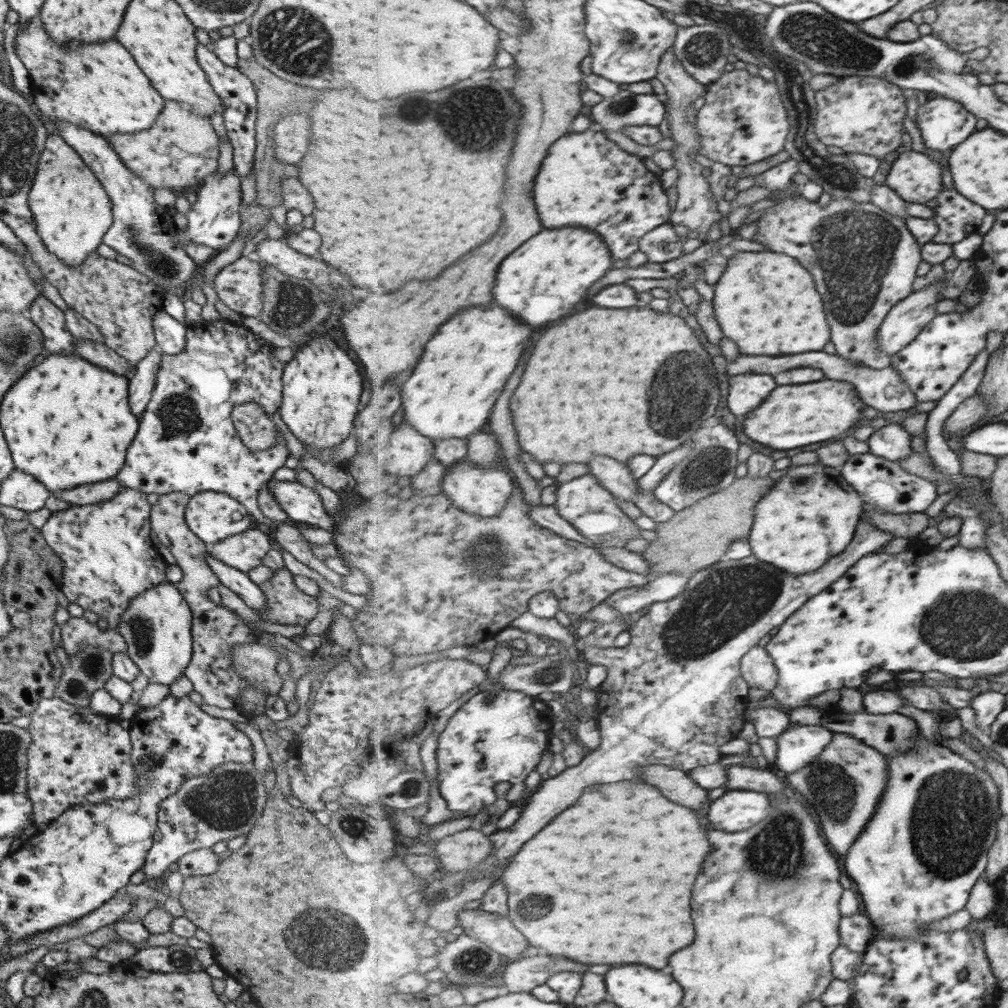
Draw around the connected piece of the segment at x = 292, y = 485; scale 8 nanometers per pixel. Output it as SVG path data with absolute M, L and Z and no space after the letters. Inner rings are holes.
M275 481L266 488L289 520L330 529L332 524L326 514L323 500L315 492L297 481Z

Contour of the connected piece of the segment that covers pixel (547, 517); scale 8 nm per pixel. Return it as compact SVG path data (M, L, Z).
M536 505L530 506L532 508L532 517L541 526L568 538L569 540L576 540L582 542L591 547L596 547L596 544L586 536L583 536L565 517L562 517L557 510L557 507L553 505Z

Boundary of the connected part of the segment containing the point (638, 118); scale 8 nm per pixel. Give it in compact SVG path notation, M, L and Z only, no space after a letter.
M625 87L615 96L603 97L587 114L597 129L623 133L628 126L659 126L665 104L662 96L637 94Z

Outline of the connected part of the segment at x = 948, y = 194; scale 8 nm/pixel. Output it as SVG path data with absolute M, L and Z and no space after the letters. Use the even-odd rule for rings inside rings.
M944 187L941 194L937 196L938 206L935 208L934 221L939 228L939 232L931 243L934 244L951 244L955 245L959 242L965 241L971 234L977 234L981 224L983 224L983 218L987 214L987 210L979 204L972 203L969 198L965 198L963 194L959 194L956 189Z

